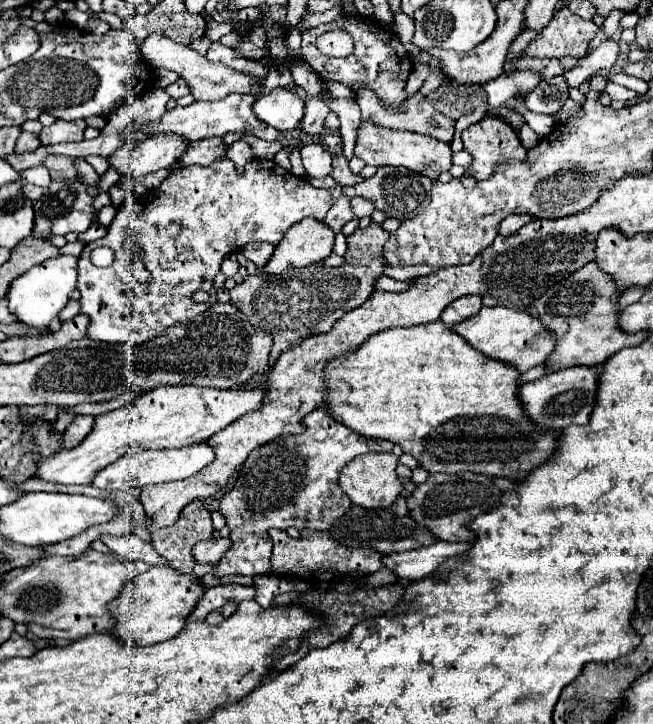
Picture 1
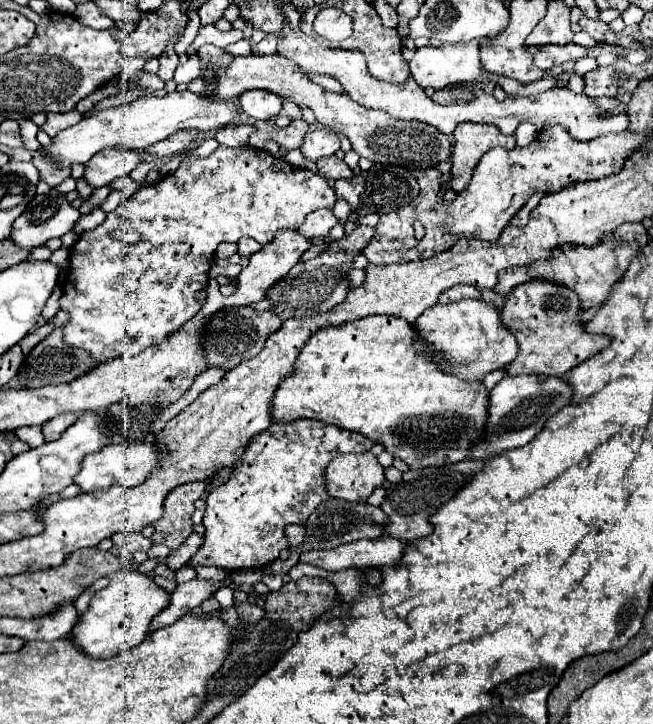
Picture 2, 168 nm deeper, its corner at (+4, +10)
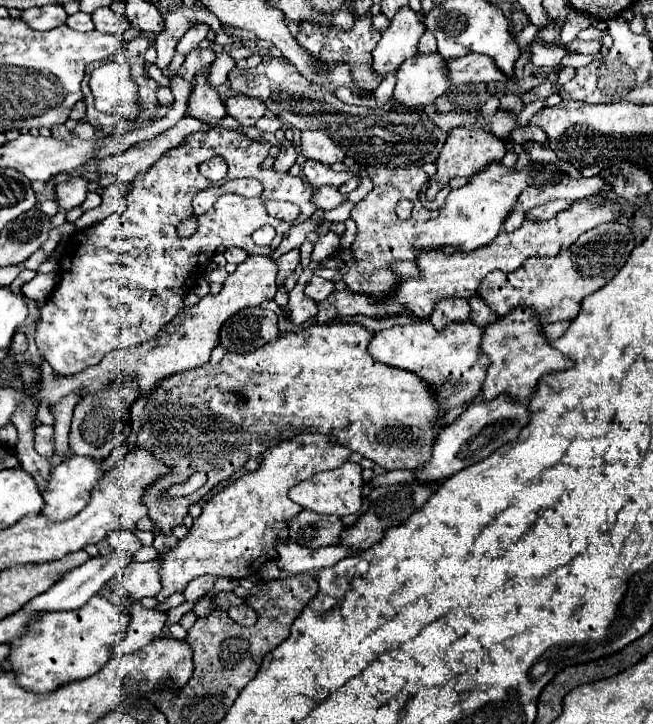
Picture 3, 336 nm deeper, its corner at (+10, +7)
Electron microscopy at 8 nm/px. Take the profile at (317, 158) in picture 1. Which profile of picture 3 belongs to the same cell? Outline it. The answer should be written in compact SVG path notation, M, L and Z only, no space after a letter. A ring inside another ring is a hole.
M304 131L300 139L300 153L306 159L314 159L328 165L344 159L340 147L336 147L336 143L322 131Z

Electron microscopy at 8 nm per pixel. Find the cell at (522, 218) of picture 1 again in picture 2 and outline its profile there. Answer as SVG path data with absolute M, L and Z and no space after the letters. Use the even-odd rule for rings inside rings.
M536 192L524 206L522 206L522 210L518 212L518 216L514 216L514 220L510 222L512 226L518 226L518 228L522 228L522 226L526 226L528 224L528 218L530 218L530 212L538 206L538 202L540 202L540 198L542 198L544 194L542 192Z

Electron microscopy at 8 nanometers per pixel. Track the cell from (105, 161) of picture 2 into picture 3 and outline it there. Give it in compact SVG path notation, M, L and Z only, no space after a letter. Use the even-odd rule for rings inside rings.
M74 173L70 177L70 181L64 181L60 185L56 185L56 197L58 197L58 205L66 211L70 211L72 207L80 205L84 199L86 199L86 193L88 193L88 185L90 181L78 173Z

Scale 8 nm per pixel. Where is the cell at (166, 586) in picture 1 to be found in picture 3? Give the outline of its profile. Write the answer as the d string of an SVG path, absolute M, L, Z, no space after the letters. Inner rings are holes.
M94 595L76 611L38 615L24 639L10 643L12 653L4 667L18 673L18 683L28 691L54 691L56 687L98 673L112 657L112 647L128 629L130 609L120 609L102 595Z

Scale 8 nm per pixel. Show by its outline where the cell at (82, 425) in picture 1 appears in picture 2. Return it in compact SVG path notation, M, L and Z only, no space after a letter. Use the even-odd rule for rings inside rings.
M70 412L70 414L60 414L54 420L48 420L46 424L42 424L42 434L44 434L46 442L58 440L62 436L62 432L76 422L76 418L78 418L78 414Z

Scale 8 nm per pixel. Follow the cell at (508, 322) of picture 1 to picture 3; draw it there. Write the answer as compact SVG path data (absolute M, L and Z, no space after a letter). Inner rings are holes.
M418 319L408 325L394 325L386 331L378 331L368 345L368 353L380 363L420 375L432 385L432 389L436 389L440 407L448 411L456 405L470 403L482 389L482 379L490 363L490 359L480 349L482 333L484 329L472 321L450 323L442 331L436 331L430 319Z

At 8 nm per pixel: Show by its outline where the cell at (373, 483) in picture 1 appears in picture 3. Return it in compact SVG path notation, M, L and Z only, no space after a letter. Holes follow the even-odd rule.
M346 461L344 465L340 465L336 469L330 469L330 471L324 471L324 473L316 473L308 481L302 481L294 489L290 489L290 499L294 503L302 505L304 509L310 509L310 511L344 517L344 515L360 511L360 505L362 505L362 487L364 487L362 467L358 463Z

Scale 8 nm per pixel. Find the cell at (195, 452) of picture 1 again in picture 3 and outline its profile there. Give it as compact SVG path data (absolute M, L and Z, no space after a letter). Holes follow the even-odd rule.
M72 455L70 459L54 465L52 471L50 471L52 479L50 479L48 491L42 495L44 497L44 509L42 509L42 513L48 519L52 519L52 521L62 521L62 519L74 517L78 511L82 511L88 505L88 499L90 499L92 489L106 475L106 471L102 469L104 467L104 461L106 459L102 459L100 463L94 463L94 459L84 459L80 455Z

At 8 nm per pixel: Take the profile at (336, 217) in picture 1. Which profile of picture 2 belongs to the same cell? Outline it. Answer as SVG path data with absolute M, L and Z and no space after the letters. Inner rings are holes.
M316 210L314 214L310 214L304 224L298 228L298 232L304 238L322 238L330 232L332 226L336 226L338 220L332 214L332 210Z

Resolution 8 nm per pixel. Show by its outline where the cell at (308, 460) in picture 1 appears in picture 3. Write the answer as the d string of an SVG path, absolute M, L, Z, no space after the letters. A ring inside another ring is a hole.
M300 433L266 449L260 467L210 497L202 507L202 515L194 519L190 533L164 555L160 567L162 591L156 599L164 601L172 593L182 591L192 579L208 573L228 579L254 575L264 563L276 557L276 547L288 539L288 519L302 511L300 505L290 501L288 491L320 471L346 463L350 455L348 447L320 433Z

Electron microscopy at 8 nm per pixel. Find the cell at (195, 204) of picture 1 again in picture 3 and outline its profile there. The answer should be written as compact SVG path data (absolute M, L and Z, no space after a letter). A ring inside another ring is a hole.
M214 127L206 133L192 133L182 145L170 149L144 175L132 181L126 193L128 207L122 215L110 215L102 223L80 231L76 239L74 235L68 239L60 259L60 283L42 307L42 321L36 329L38 351L54 373L80 373L100 363L108 351L154 339L184 309L184 295L204 275L208 257L220 247L242 247L248 255L270 255L292 223L268 215L264 205L268 199L296 203L300 209L298 221L312 217L318 209L312 203L312 185L302 177L280 175L274 167L262 167L268 151L268 141L252 141L242 131ZM214 155L222 155L228 163L224 181L254 177L264 185L264 191L260 197L224 193L210 213L196 217L196 233L180 237L176 227L194 215L192 195L202 189L198 165ZM264 225L276 229L276 239L270 247L252 243L252 233Z

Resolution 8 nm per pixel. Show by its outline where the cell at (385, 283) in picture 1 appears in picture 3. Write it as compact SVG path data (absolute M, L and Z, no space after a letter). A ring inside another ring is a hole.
M314 275L314 277L310 279L310 283L308 283L308 287L304 289L304 293L306 293L308 297L312 297L316 303L320 303L322 299L326 299L332 291L334 291L334 283L332 283L332 281L324 281L324 279L318 277L318 275Z

